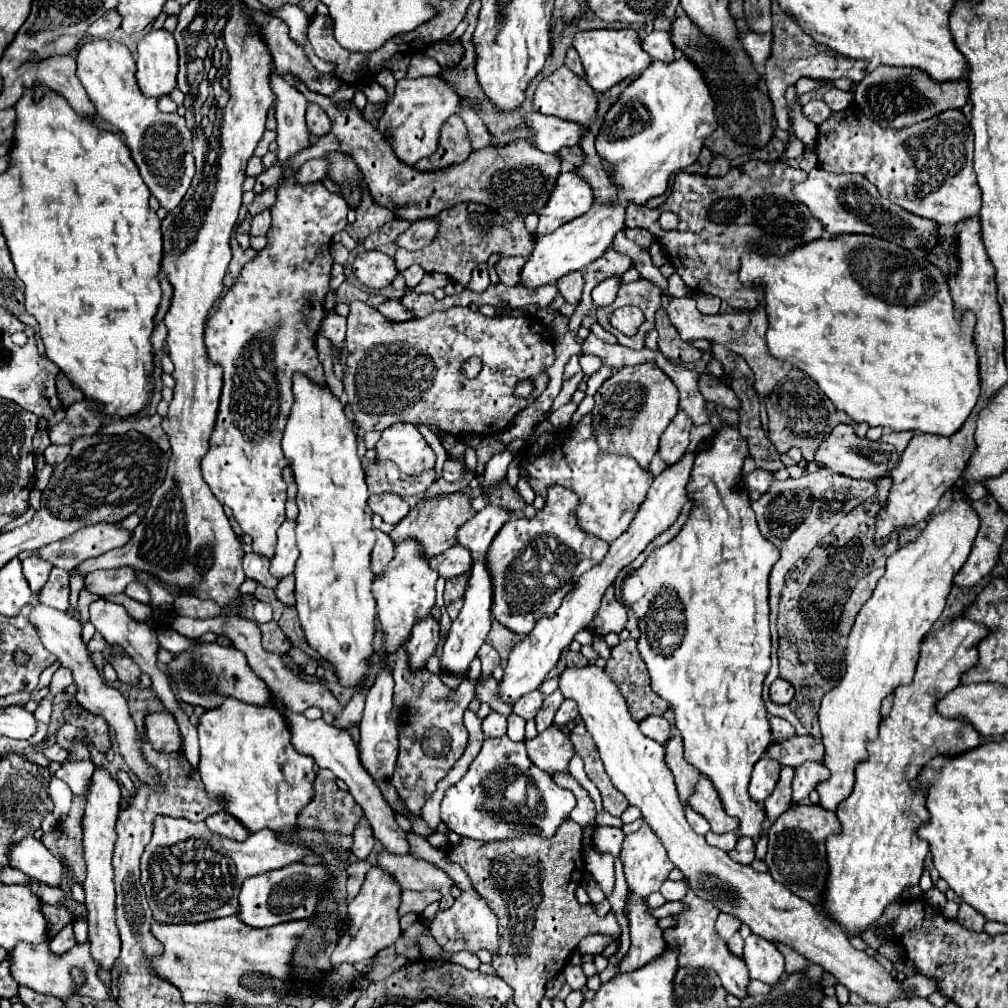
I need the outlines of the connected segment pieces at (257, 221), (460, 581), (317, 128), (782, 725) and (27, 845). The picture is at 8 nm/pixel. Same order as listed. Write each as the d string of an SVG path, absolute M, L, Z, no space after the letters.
M266 209L266 211L260 211L258 215L254 215L250 235L254 235L254 237L258 237L258 235L266 235L268 225L270 225L270 211Z
M452 577L446 581L446 591L444 591L444 601L446 605L452 603L452 601L458 601L462 599L464 595L464 583L466 583L466 577Z
M314 103L308 105L308 111L306 111L306 123L308 123L308 129L314 137L324 137L330 133L332 129L332 121L328 119L328 115Z
M770 717L770 725L772 725L772 737L776 741L784 741L784 739L788 739L788 737L794 735L794 727L786 719Z
M32 835L14 843L8 851L10 867L24 871L30 879L46 883L50 887L58 887L62 877L60 861L44 847L42 841Z

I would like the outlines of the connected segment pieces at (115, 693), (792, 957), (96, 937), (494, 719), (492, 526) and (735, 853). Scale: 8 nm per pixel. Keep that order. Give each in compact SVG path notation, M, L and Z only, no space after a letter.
M34 603L30 615L28 615L28 621L36 627L38 635L40 635L40 641L42 645L54 653L60 661L62 661L62 667L68 667L72 673L74 673L74 681L78 685L78 693L76 693L76 701L86 709L86 711L92 711L94 715L100 715L106 719L106 723L110 725L110 729L116 733L116 739L118 739L118 745L120 745L120 753L124 757L124 761L128 763L130 771L140 777L140 779L148 779L148 783L156 783L156 771L152 771L152 767L148 767L144 763L144 757L140 755L140 743L136 741L136 735L138 735L138 727L134 725L130 713L128 713L128 701L126 697L120 695L118 689L114 687L108 687L104 683L104 679L100 677L100 673L96 671L92 659L88 657L88 651L86 651L86 645L80 637L80 631L82 631L82 625L78 621L74 621L72 617L68 617L66 613L62 611L56 611L48 605L42 605L42 603Z
M776 945L786 957L786 973L804 973L804 967L808 965L806 959L802 959L802 955L798 955L796 951L792 951L788 945Z
M98 765L92 775L92 785L86 799L86 813L82 819L82 831L84 831L84 859L88 867L88 877L84 881L84 893L86 893L86 909L88 909L88 929L90 929L90 953L104 969L110 969L114 961L120 955L120 935L114 921L114 871L112 871L112 843L116 841L116 815L120 811L120 785L106 767Z
M492 711L482 721L482 731L484 731L486 737L504 737L506 735L506 717Z
M486 505L472 519L468 519L456 531L456 543L468 549L472 555L484 555L494 539L494 535L502 529L502 525L510 519L506 509Z
M740 837L738 839L738 843L736 843L736 847L732 849L732 851L728 851L728 855L734 859L734 861L738 861L738 863L746 863L746 865L750 865L752 861L754 861L754 841L752 839L748 839L748 837Z

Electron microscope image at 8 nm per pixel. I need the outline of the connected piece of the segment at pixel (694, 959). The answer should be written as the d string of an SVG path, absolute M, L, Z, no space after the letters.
M688 889L686 897L682 901L688 905L688 909L684 913L680 913L678 917L674 917L678 921L678 927L664 931L666 933L664 941L668 941L670 945L680 945L680 953L678 953L680 967L688 967L688 965L690 967L712 967L716 973L720 973L722 985L730 995L736 995L738 999L746 999L748 983L750 983L746 963L740 957L732 955L726 947L726 941L720 939L714 931L714 923L720 913L716 911L716 907L710 907L708 901L702 901L700 897L692 895L692 889Z

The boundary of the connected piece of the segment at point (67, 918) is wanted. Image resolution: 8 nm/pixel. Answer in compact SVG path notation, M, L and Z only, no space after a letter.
M40 903L42 913L46 917L48 923L48 937L52 939L64 925L68 925L70 921L74 921L72 911L66 909L66 905L48 905L48 903Z

